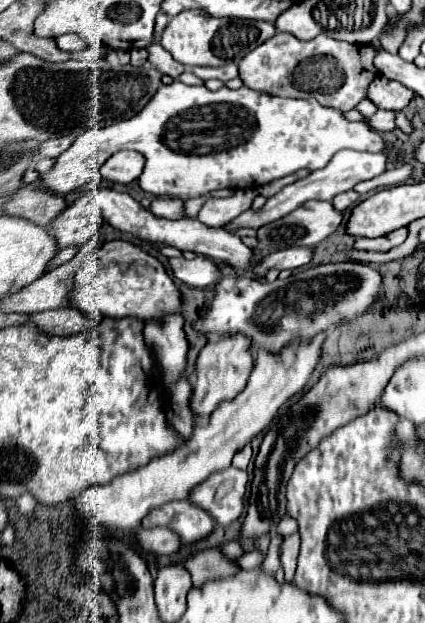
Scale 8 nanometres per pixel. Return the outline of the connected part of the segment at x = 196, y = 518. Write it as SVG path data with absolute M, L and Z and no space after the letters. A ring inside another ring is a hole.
M190 500L182 502L168 502L160 508L154 508L142 520L144 528L166 526L180 534L184 544L194 544L202 538L208 538L214 532L214 520Z

